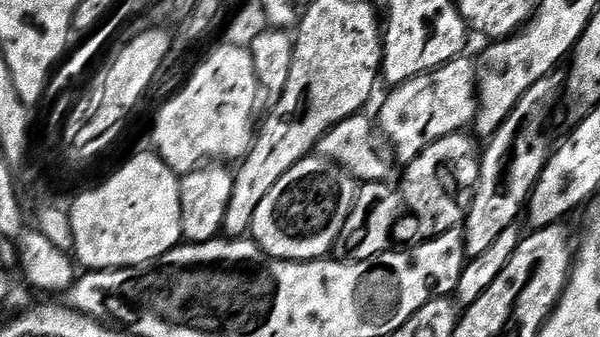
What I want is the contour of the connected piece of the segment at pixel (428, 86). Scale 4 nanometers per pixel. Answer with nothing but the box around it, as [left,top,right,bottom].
[379,57,477,165]

